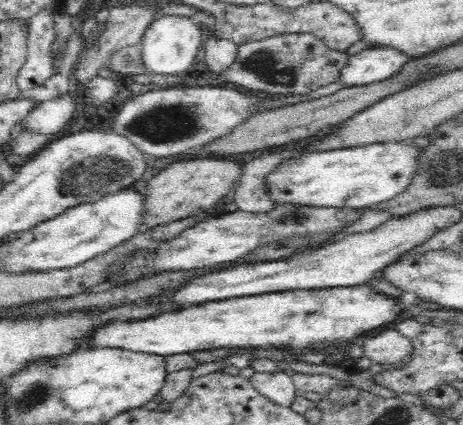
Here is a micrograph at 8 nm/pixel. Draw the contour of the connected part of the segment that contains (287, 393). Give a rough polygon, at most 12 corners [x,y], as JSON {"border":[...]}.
{"border":[[280,369],[254,372],[248,380],[275,405],[289,407],[299,395]]}

